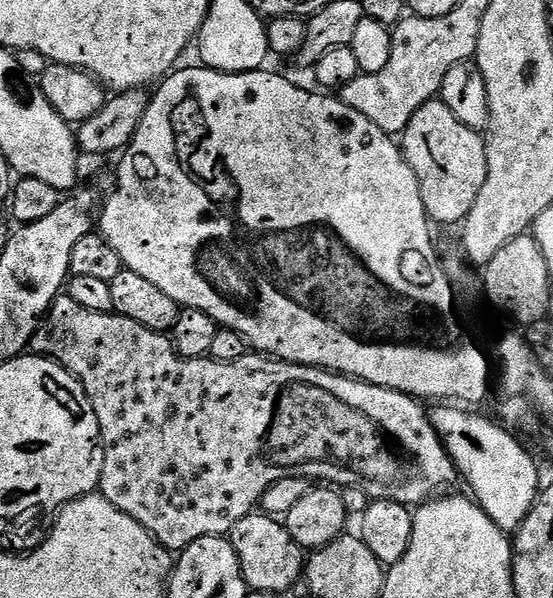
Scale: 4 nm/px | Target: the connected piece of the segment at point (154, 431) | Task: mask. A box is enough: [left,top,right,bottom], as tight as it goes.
[30,295,458,551]

